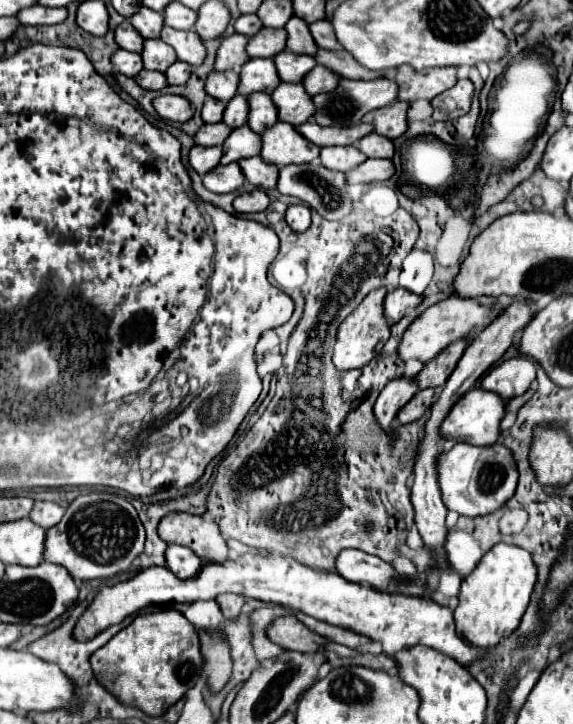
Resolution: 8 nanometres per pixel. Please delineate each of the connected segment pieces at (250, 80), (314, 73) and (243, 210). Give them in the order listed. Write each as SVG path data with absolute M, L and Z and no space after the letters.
M255 58L241 66L239 72L239 94L247 96L253 92L269 92L279 84L279 74L273 58Z
M315 66L315 70L311 70L311 74L307 74L307 78L303 78L301 84L309 96L315 96L321 92L331 92L337 86L337 82L337 74L333 74L325 66Z
M253 190L237 196L233 200L233 208L239 214L251 214L251 212L263 212L269 206L269 198L263 190Z

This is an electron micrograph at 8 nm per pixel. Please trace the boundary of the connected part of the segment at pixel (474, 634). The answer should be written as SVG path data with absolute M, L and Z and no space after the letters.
M495 544L479 566L461 582L459 606L455 608L457 632L479 648L497 646L507 634L515 632L533 594L537 582L537 566L531 552L515 544Z

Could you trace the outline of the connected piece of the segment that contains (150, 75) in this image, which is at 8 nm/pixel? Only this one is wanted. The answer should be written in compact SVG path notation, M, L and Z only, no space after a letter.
M141 70L137 76L133 76L133 80L145 88L145 90L161 90L167 86L165 74L163 72L149 72L149 70Z

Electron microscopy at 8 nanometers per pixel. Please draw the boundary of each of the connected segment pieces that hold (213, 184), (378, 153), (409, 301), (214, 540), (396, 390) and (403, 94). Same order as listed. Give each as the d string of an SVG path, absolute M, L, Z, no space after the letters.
M227 164L227 166L215 166L203 176L203 186L215 194L227 194L235 192L245 184L245 178L241 174L239 164Z
M367 134L357 142L357 148L367 156L367 158L393 158L393 144L389 138L381 136L381 134Z
M395 288L385 296L385 304L383 304L383 314L389 322L389 326L397 324L403 318L405 308L409 306L419 306L423 300L423 296L415 296L405 288Z
M171 512L159 522L159 538L167 544L189 546L201 562L225 562L227 544L221 538L219 526L203 516L193 516L187 512Z
M397 378L397 380L391 380L379 394L375 402L375 418L377 418L377 424L389 434L389 438L393 438L391 422L395 420L399 410L409 402L409 398L415 396L417 390L419 388L413 380Z
M399 66L395 82L399 86L397 100L415 102L419 98L433 100L437 94L449 90L457 82L457 68L435 68L427 72L415 72L411 66Z

